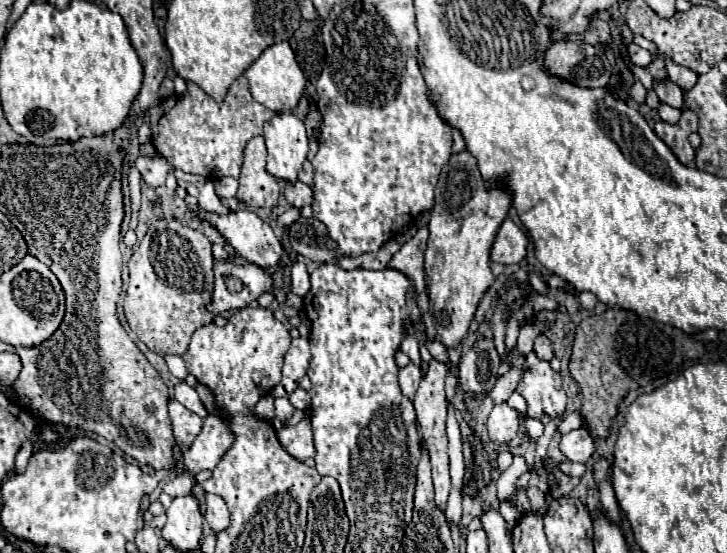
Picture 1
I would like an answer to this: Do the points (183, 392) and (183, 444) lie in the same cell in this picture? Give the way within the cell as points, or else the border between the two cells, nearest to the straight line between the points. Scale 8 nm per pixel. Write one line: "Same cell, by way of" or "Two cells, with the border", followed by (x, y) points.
Two cells, with the border (172, 396), (177, 401), (179, 401), (179, 403), (185, 405), (187, 409), (190, 409), (193, 413), (196, 413), (196, 416), (202, 417), (204, 420)

